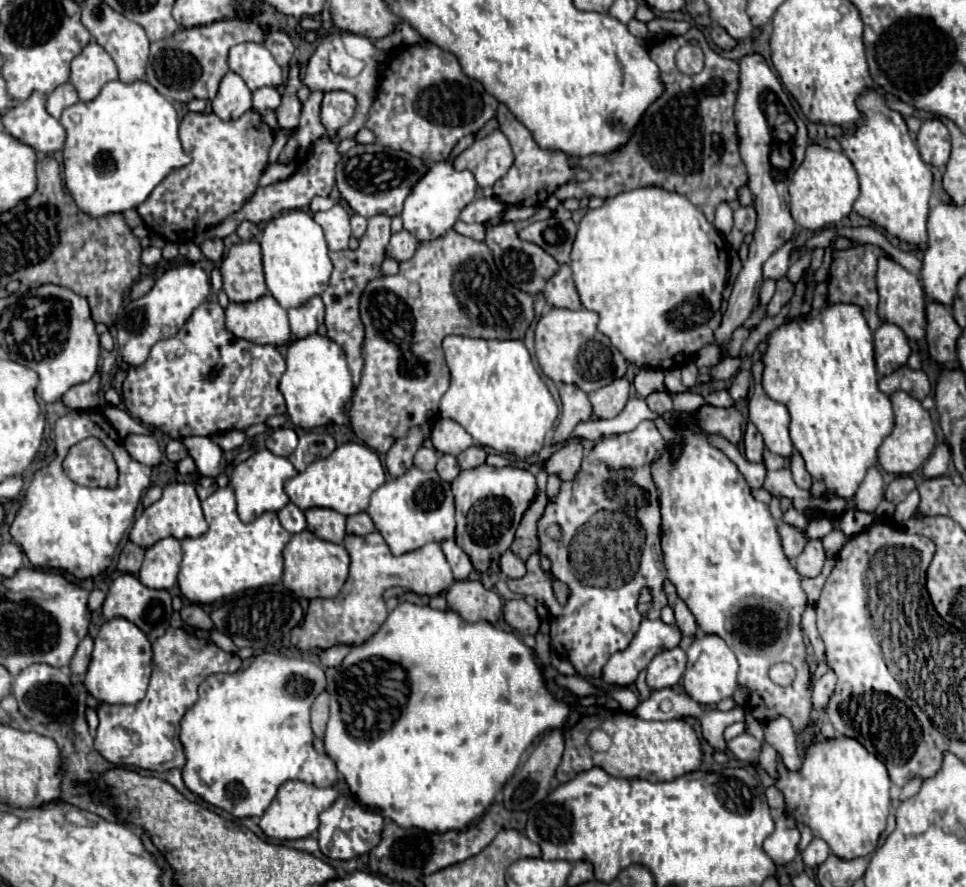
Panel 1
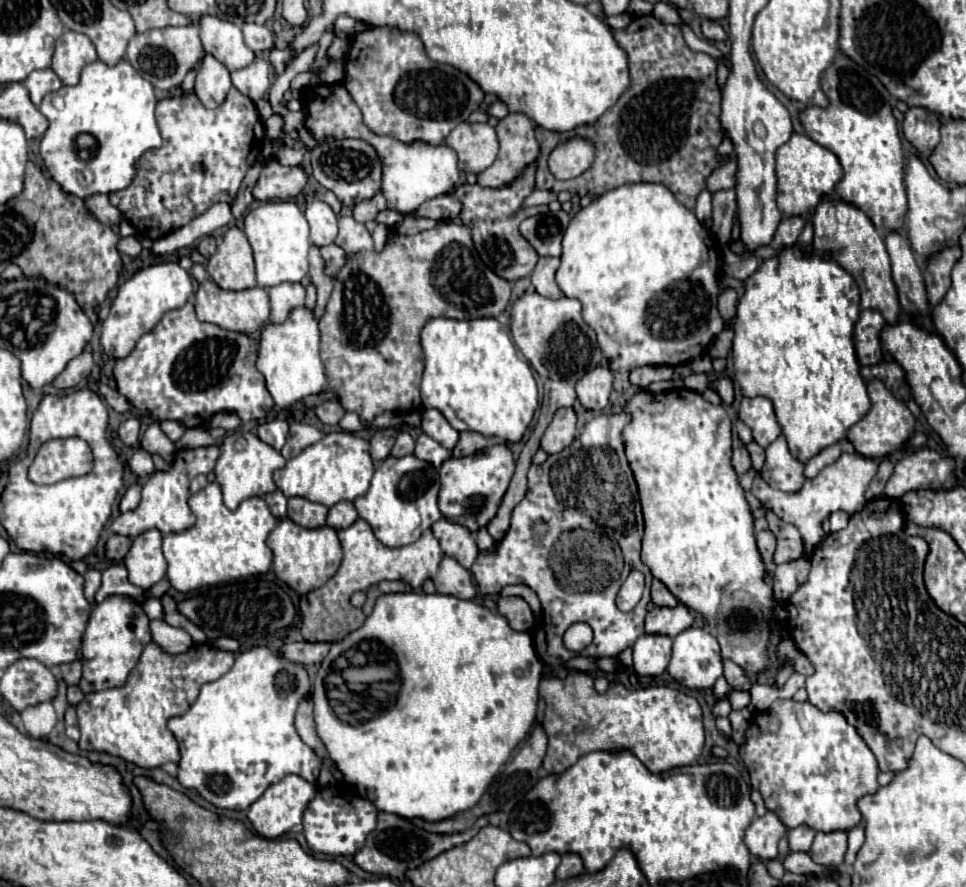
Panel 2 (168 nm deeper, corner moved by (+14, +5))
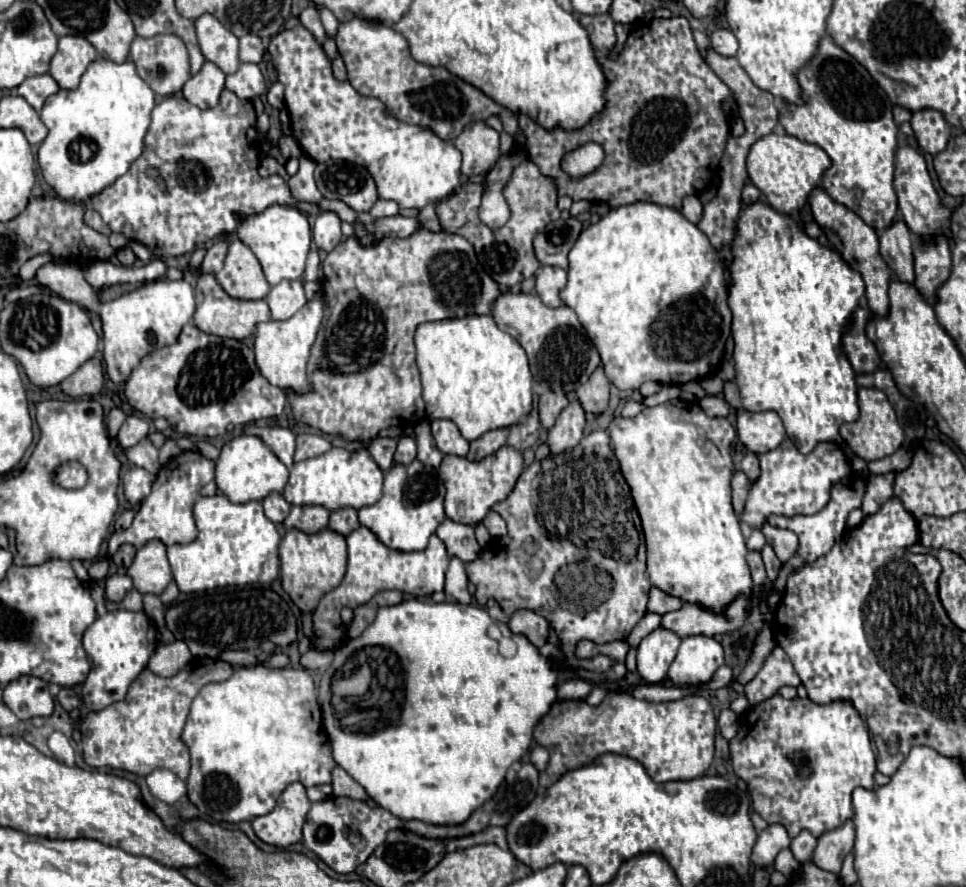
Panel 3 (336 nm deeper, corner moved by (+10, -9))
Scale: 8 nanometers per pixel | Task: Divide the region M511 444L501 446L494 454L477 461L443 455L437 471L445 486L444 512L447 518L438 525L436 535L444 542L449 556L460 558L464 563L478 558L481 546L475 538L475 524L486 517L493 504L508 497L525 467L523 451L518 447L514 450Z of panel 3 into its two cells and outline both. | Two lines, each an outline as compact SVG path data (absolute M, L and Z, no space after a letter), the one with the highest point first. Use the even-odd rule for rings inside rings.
M511 444L501 446L494 454L477 461L443 455L437 471L445 486L444 512L449 520L475 526L491 511L493 504L508 497L525 467L523 451L518 447L514 450Z
M447 517L438 525L436 535L444 542L449 556L460 558L464 563L478 558L481 546L476 541L473 525L454 522Z

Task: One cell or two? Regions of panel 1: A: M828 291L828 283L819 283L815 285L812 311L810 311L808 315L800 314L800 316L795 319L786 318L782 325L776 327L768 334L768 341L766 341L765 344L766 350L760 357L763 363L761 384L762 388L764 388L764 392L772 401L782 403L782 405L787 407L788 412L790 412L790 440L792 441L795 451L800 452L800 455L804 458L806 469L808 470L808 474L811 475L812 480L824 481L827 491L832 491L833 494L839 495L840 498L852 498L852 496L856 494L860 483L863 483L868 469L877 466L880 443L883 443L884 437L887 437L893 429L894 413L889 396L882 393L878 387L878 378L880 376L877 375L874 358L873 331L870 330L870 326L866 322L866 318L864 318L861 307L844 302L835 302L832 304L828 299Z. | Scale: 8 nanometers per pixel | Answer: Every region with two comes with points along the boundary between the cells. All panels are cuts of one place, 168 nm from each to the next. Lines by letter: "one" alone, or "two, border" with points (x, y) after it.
A: one

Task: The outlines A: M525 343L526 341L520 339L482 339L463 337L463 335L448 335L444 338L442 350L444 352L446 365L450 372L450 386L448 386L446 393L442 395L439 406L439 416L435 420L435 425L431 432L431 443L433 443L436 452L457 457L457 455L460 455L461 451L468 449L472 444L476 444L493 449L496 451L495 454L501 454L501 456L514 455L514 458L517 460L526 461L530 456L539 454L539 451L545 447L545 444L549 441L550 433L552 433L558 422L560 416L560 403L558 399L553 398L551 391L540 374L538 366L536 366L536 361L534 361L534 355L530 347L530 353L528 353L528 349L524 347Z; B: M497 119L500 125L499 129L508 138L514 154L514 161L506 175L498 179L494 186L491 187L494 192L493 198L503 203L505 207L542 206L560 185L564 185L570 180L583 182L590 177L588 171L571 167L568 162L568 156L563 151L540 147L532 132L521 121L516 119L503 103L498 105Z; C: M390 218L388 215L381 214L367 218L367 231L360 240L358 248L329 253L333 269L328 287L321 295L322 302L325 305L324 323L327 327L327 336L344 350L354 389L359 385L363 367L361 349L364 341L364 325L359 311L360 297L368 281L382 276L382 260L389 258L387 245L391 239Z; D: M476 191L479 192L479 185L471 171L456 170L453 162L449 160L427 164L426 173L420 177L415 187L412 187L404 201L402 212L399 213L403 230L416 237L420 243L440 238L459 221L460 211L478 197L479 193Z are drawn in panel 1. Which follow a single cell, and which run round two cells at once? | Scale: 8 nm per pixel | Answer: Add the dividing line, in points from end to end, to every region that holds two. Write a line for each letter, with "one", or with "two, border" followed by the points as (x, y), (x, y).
A: two, border (438, 417), (448, 417), (455, 420), (471, 437), (474, 443)
B: one
C: one
D: one

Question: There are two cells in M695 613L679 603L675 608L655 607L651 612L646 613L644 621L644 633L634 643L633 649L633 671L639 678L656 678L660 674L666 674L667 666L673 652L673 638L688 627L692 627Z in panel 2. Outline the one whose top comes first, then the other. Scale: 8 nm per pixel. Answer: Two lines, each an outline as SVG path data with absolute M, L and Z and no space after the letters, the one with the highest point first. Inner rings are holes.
M679 603L675 608L655 607L651 612L646 613L644 621L644 633L651 635L669 636L676 638L683 630L692 627L695 613Z
M643 633L634 643L633 671L639 678L656 678L666 674L673 652L673 639L664 635Z

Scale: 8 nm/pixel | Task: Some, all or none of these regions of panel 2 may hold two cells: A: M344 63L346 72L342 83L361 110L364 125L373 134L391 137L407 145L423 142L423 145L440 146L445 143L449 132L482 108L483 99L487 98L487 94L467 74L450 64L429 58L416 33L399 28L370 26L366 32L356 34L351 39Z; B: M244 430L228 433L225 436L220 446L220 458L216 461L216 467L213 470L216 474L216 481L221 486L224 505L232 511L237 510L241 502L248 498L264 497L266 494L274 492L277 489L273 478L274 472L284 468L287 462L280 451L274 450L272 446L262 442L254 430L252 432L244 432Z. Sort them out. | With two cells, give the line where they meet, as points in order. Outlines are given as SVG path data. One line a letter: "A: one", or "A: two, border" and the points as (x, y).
A: one
B: one

